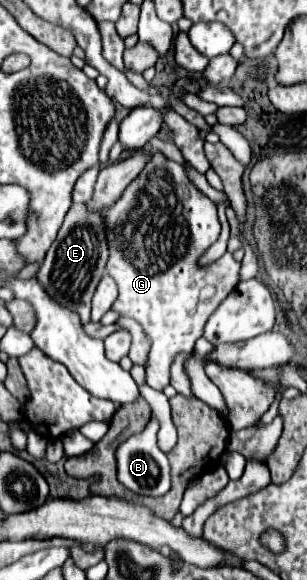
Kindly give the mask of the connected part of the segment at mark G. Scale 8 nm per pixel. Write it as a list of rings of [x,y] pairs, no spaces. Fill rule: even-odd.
[[[154,152],[146,162],[146,168],[130,182],[124,194],[106,210],[106,238],[110,244],[110,256],[106,272],[118,284],[118,298],[114,310],[122,316],[138,320],[152,342],[150,360],[146,368],[146,384],[154,390],[162,390],[170,380],[170,364],[178,352],[192,352],[194,342],[202,336],[210,314],[226,300],[226,296],[238,284],[240,264],[232,254],[224,254],[210,266],[198,268],[196,260],[212,246],[220,236],[220,222],[216,204],[202,194],[186,176],[184,166],[166,158],[162,152]]]

